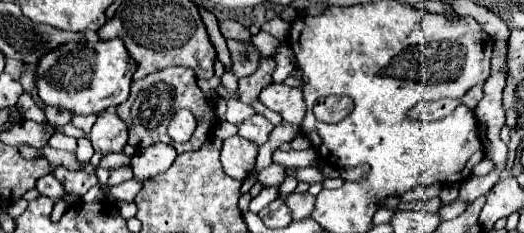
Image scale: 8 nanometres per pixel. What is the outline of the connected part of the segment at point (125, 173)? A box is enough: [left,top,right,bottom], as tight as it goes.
[111,168,133,186]

